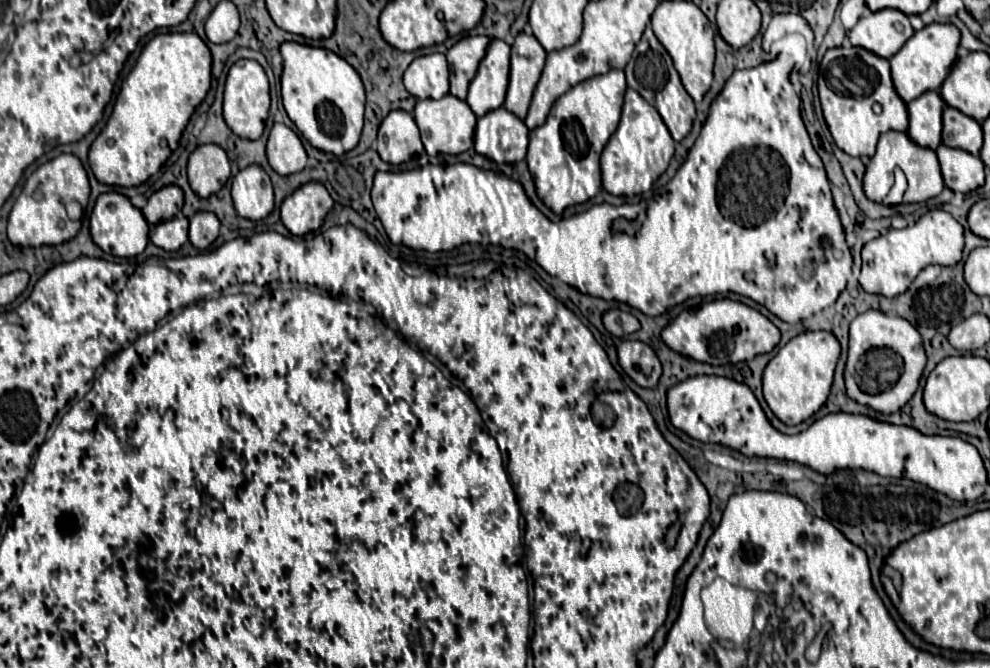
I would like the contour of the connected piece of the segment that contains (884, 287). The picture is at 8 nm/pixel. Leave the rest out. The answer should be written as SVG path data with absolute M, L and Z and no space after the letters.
M932 209L906 229L890 229L862 249L860 285L868 293L896 297L904 293L926 265L956 265L964 251L964 227L944 209Z

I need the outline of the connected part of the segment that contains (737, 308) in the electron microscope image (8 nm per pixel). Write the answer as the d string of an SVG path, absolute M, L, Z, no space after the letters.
M720 299L702 303L692 309L684 309L672 323L662 331L662 341L680 355L710 365L726 365L738 361L750 361L760 353L770 353L780 343L778 327L768 321L756 309L738 301Z

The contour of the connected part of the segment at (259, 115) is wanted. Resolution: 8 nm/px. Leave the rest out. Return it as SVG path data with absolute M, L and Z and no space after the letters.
M252 59L236 61L230 67L224 85L224 119L228 127L244 139L258 139L264 131L268 107L270 107L270 95L268 95L268 77L264 69Z

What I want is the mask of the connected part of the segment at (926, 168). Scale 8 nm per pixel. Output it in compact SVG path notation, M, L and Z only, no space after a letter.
M888 131L888 133L880 135L876 155L870 159L870 165L868 165L866 175L864 175L864 193L872 201L876 201L876 203L884 201L884 197L888 195L888 191L890 191L890 187L894 183L894 169L896 167L900 167L904 171L906 179L908 179L908 189L904 193L904 203L926 201L930 197L936 197L944 187L944 179L942 179L942 173L940 173L936 151L920 147L918 143L910 141L910 137L906 133Z

